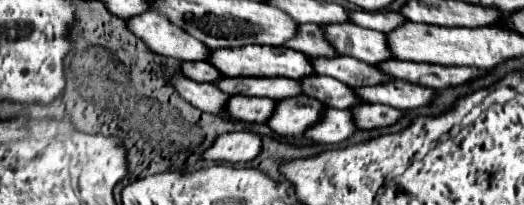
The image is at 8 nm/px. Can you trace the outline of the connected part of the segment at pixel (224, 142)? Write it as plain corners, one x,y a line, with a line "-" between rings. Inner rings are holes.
252,132
220,134
210,148
202,152
202,160
212,162
250,162
262,152
262,140

